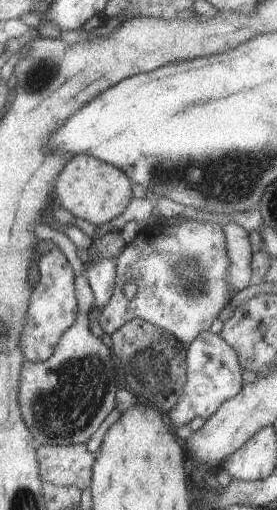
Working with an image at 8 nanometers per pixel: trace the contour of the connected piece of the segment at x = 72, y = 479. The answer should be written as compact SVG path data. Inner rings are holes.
M85 444L66 446L37 445L38 474L42 482L56 486L75 486L77 489L89 487L90 475L95 456L87 451Z

